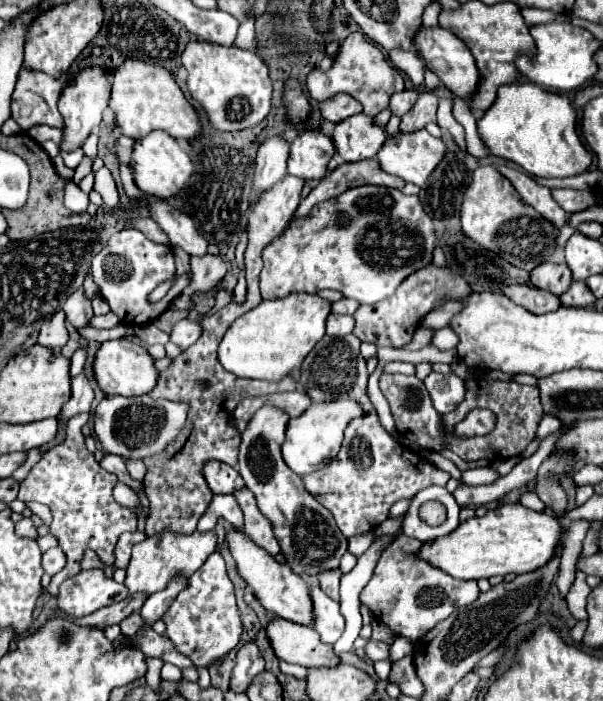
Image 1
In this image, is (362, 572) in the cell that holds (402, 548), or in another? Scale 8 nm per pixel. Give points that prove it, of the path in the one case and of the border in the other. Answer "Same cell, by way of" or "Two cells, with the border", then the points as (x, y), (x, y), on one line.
Two cells, with the border (362, 604), (360, 600), (361, 591), (371, 580), (374, 568), (378, 563), (378, 558), (402, 534)

